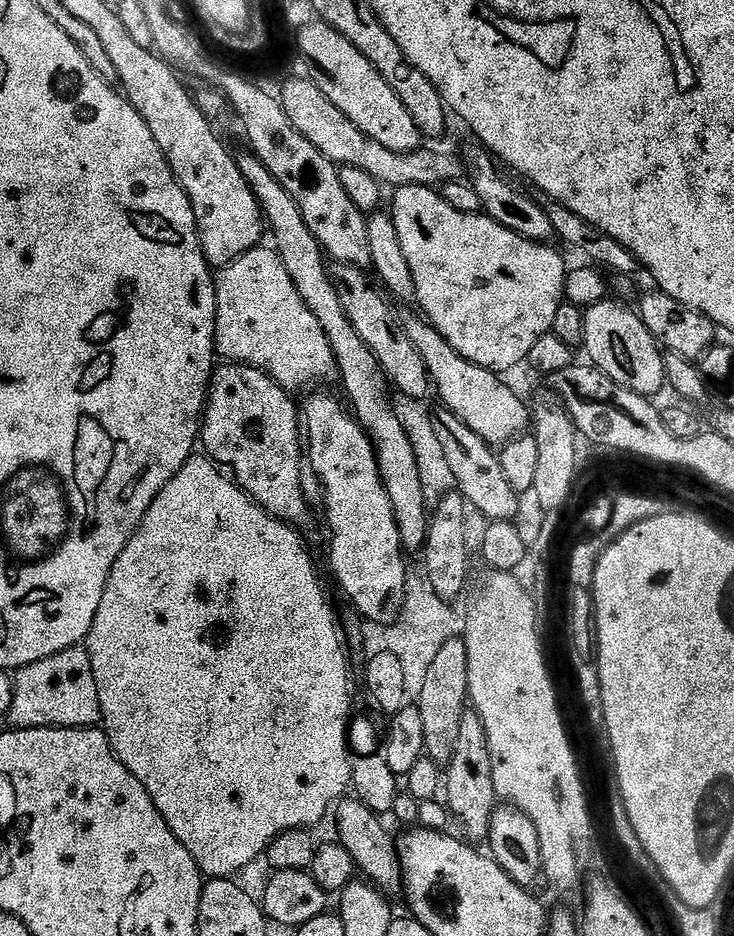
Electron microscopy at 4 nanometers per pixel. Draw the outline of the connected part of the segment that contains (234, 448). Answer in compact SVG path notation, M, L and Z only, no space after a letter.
M221 363L212 373L208 402L204 405L202 448L221 469L231 473L255 504L286 524L301 526L308 520L308 500L303 488L306 448L302 443L302 412L291 399L295 400L288 389L274 382L262 370L249 364Z

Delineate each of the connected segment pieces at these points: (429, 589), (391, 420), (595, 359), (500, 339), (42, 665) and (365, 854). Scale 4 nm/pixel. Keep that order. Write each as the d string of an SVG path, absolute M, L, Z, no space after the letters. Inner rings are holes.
M424 574L409 575L404 591L404 608L400 616L392 624L377 624L368 640L377 652L389 652L402 662L406 681L406 694L410 698L418 698L422 694L422 686L425 685L426 674L433 665L438 650L448 640L459 637L464 631L465 613L460 612L455 603L448 603L434 592L433 586Z
M255 154L240 156L238 163L242 170L242 178L250 186L264 213L267 231L272 232L271 243L276 253L282 258L282 266L286 266L286 274L294 278L294 286L298 294L302 294L302 302L310 309L310 314L318 318L318 326L326 334L336 359L338 380L344 383L343 395L350 405L361 426L368 431L372 445L376 448L376 461L382 482L386 486L386 494L390 494L390 502L394 506L394 518L398 522L400 541L409 553L419 553L427 542L430 521L430 503L422 490L422 479L418 470L418 459L414 454L407 430L400 420L400 413L388 397L390 385L374 358L372 351L362 342L358 330L346 318L346 310L342 306L342 298L338 298L338 290L334 290L334 282L328 273L329 261L318 238L310 234L310 226L306 226L306 218L302 218L302 210L298 210L298 202L282 190L282 182L262 166Z
M615 298L598 302L584 312L584 343L588 348L587 359L601 372L614 378L618 386L634 390L638 394L652 398L655 392L665 391L668 375L664 369L665 353L658 340L652 336L639 311L619 304Z
M411 184L410 186L395 189L391 196L392 208L390 207L390 215L394 226L398 230L398 238L402 242L402 251L406 254L406 262L410 262L410 270L414 274L415 301L418 305L420 304L421 309L419 308L419 311L424 319L438 330L438 334L442 334L442 338L446 338L446 342L450 342L450 346L454 346L454 350L458 350L458 354L462 354L462 358L466 358L486 370L497 374L505 374L504 372L518 367L520 363L523 365L528 359L534 342L538 342L538 338L542 338L546 333L552 331L554 314L558 314L561 304L565 303L564 278L566 263L564 264L563 258L551 248L553 245L548 242L539 244L533 240L522 238L518 234L514 234L514 230L491 220L487 214L479 216L462 214L462 210L454 210L454 206L450 206L450 202L446 202L443 195L436 188Z
M87 647L67 648L42 662L19 669L15 673L14 702L10 706L6 720L12 728L94 728L101 723L98 702L98 682L94 682L94 666L90 666Z
M344 798L335 805L334 817L337 822L337 834L339 843L346 850L350 850L350 858L354 858L359 875L368 883L376 885L385 896L395 898L404 892L404 868L400 864L400 850L397 837L388 833L388 828L383 824L381 817L370 806L366 806L363 800L355 798Z

